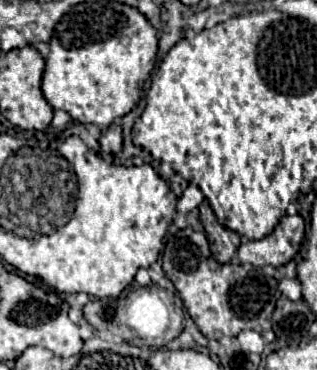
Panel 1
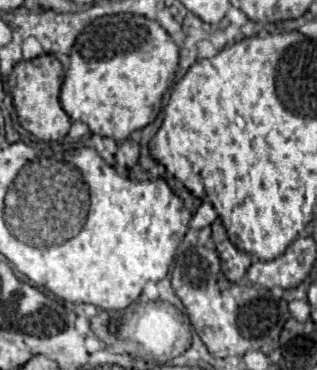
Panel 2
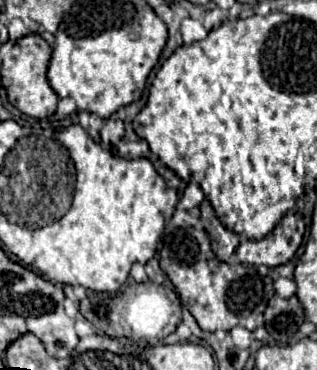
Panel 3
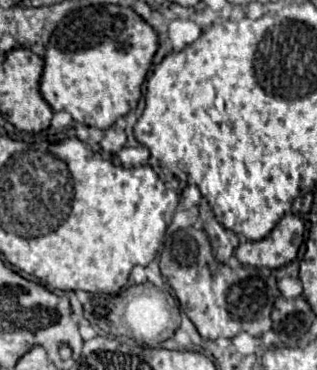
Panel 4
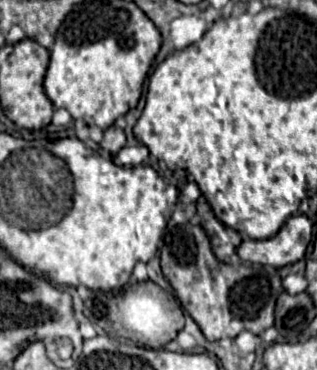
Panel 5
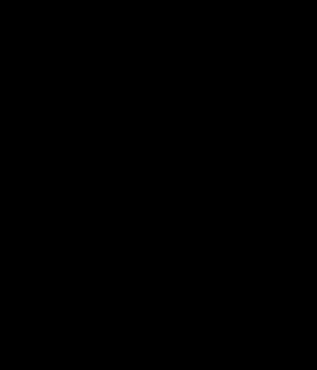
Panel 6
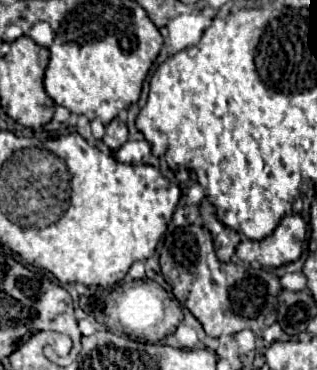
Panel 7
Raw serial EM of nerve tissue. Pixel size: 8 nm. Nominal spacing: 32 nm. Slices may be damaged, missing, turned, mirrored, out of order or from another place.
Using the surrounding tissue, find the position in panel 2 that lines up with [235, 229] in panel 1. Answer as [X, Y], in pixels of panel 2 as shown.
[246, 249]

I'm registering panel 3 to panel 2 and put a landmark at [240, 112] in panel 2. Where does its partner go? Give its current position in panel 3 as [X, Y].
[226, 92]

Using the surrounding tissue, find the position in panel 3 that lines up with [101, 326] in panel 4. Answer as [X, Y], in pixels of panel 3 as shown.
[99, 324]

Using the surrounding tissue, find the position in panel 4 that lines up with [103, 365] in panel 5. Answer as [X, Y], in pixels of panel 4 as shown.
[103, 364]

